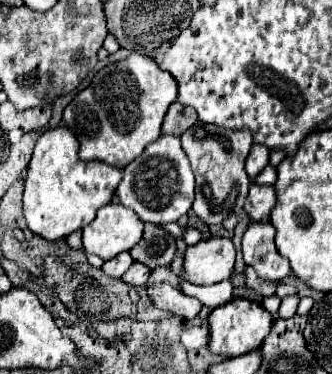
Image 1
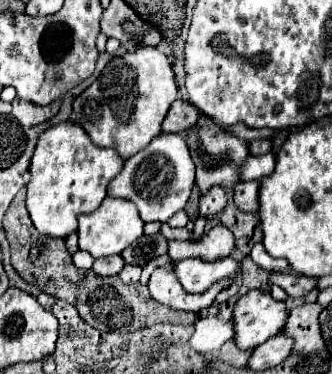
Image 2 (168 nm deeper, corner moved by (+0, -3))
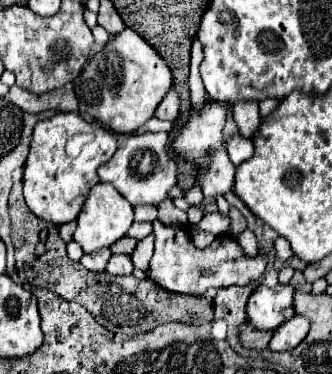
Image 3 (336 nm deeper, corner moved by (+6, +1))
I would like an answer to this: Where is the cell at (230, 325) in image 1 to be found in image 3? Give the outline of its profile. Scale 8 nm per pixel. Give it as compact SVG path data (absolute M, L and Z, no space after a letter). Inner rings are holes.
M261 284L247 302L247 318L259 330L275 330L285 322L285 308L293 306L295 288L291 284L277 284L273 288Z

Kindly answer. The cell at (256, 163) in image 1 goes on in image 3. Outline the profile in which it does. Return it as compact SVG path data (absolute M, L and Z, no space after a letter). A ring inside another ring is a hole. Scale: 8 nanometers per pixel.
M235 102L231 106L231 110L233 110L233 118L239 126L239 132L245 138L251 138L253 132L257 130L257 126L259 126L259 120L261 120L257 102Z

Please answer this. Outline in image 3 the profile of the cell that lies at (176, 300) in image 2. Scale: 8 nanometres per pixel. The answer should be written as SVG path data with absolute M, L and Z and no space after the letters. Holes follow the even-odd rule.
M159 220L153 222L153 234L155 234L155 252L147 268L147 278L157 282L161 288L175 292L175 294L187 294L187 296L199 296L205 294L209 288L227 288L227 286L243 286L251 280L257 280L267 266L267 254L249 258L245 256L239 242L229 236L221 234L209 244L209 248L195 248L189 230L185 226L165 226Z

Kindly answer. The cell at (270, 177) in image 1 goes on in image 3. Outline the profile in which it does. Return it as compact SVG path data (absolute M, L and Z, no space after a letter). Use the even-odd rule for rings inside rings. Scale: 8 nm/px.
M233 134L231 138L227 138L227 152L229 152L229 158L235 166L239 166L241 162L245 162L247 158L253 156L253 142L247 138L241 138L241 134Z

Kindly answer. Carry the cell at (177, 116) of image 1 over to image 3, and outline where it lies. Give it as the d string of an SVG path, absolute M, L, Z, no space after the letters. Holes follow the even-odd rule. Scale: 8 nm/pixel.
M171 88L171 90L165 94L165 98L161 100L161 104L157 106L155 116L161 118L161 120L175 122L177 114L179 114L179 96L177 96L177 92Z

